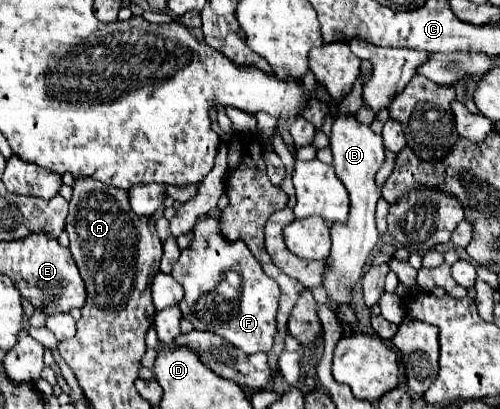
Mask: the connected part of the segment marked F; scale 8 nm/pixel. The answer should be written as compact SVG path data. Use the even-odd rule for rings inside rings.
M198 217L194 229L194 239L190 247L180 253L178 263L172 269L172 277L184 287L184 299L180 301L180 311L198 331L214 331L226 341L242 349L246 355L268 353L276 335L276 315L280 289L274 279L270 279L258 259L250 253L244 241L228 241L216 217ZM228 271L240 275L240 287L232 287L226 281Z

